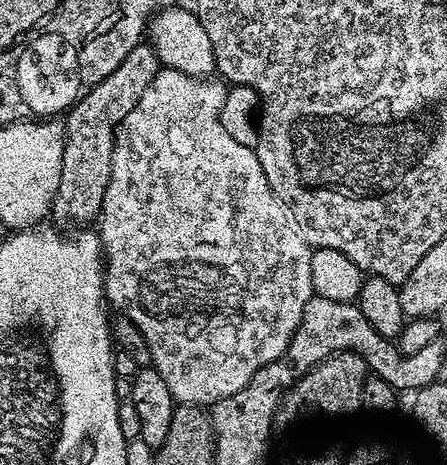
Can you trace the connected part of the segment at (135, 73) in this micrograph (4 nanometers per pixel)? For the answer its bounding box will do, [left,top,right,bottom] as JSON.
[50,42,161,230]

